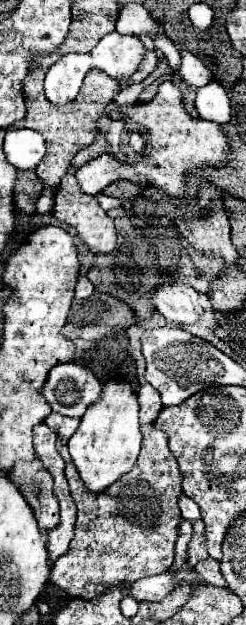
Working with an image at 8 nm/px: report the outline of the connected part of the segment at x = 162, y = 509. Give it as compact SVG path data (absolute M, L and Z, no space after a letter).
M144 424L140 430L144 440L134 470L102 494L90 494L82 486L78 470L72 464L66 466L70 494L78 506L76 536L70 550L52 564L50 582L74 598L90 600L110 588L128 588L140 578L166 572L174 560L174 544L182 522L178 508L182 474L168 450L166 434L152 424Z

